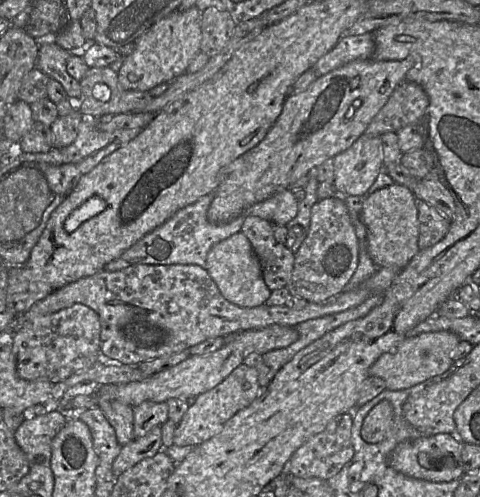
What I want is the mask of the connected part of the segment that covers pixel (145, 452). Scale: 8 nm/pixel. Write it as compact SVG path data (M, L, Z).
M155 426L144 437L136 438L122 446L121 452L113 463L114 476L117 478L140 461L154 457L161 450L163 450L162 427Z

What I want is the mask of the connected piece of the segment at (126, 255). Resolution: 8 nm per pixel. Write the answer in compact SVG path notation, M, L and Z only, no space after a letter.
M213 193L207 194L179 211L153 231L146 234L138 242L127 249L119 258L109 262L104 271L115 272L128 267L146 265L198 265L205 267L206 258L211 248L241 231L244 215L240 215L223 224L213 224L207 218Z

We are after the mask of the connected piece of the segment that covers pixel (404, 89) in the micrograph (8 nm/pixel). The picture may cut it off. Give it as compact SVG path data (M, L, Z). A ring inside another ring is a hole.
M411 81L401 82L363 135L379 137L387 132L396 133L406 126L419 126L423 131L423 117L428 106L428 95L420 85Z

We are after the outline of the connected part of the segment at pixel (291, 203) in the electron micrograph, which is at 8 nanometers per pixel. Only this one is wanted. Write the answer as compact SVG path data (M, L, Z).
M283 190L252 205L247 213L267 220L273 225L286 226L297 215L297 211L298 202L293 192Z

